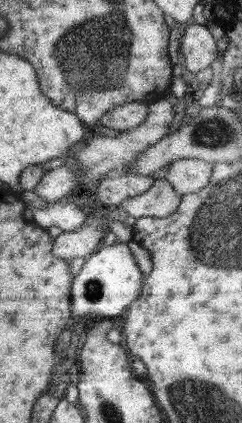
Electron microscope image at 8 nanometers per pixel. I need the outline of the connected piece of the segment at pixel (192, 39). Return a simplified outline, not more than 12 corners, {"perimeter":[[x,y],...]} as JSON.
{"perimeter":[[205,26],[182,28],[186,75],[217,65],[216,37]]}

